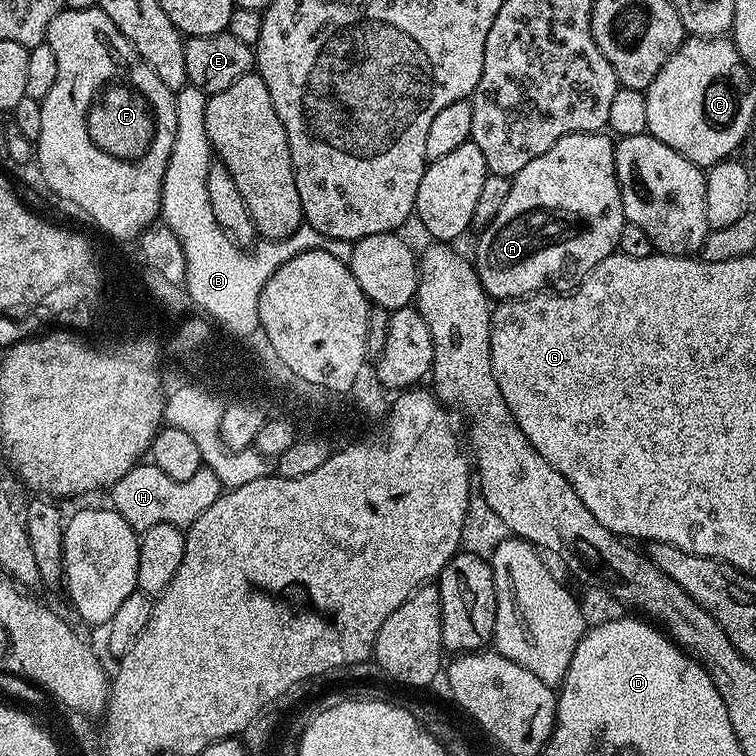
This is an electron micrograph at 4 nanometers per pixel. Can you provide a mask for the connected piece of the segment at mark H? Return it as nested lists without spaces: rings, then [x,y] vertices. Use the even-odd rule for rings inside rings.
[[[141,462],[122,474],[122,478],[118,478],[118,482],[112,485],[110,504],[119,516],[126,518],[137,534],[159,524],[173,524],[175,528],[184,530],[206,510],[210,510],[221,494],[222,485],[218,475],[207,467],[200,468],[198,474],[194,474],[194,478],[186,478],[186,482],[174,482],[174,478],[166,478],[166,474],[162,474],[162,470],[158,470],[155,464]]]

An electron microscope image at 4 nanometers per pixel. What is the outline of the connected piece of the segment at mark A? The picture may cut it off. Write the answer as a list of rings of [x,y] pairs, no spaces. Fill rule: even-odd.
[[[603,131],[579,132],[558,138],[558,142],[554,142],[554,146],[550,146],[550,150],[546,150],[546,154],[534,158],[534,162],[522,166],[522,170],[518,170],[518,174],[511,177],[510,194],[506,194],[506,202],[503,204],[502,210],[498,210],[498,214],[489,222],[488,227],[479,233],[480,241],[476,244],[476,256],[474,255],[474,267],[478,278],[482,282],[486,294],[493,301],[519,300],[521,296],[539,294],[545,290],[567,289],[583,280],[590,270],[594,270],[594,266],[598,266],[598,262],[602,262],[617,251],[618,234],[622,234],[622,226],[626,221],[620,197],[620,183],[616,177],[616,167],[614,166],[616,145],[611,135],[608,135],[609,137],[604,135],[608,134]]]

